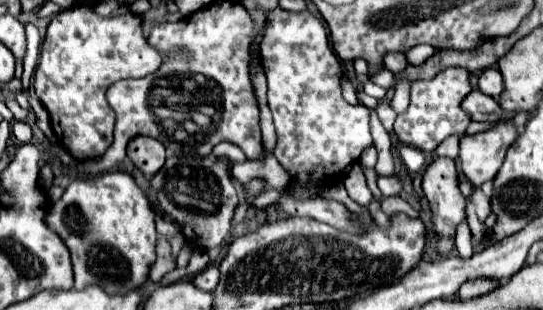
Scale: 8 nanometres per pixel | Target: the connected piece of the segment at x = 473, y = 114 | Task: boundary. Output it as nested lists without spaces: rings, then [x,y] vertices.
[[[479,89],[471,91],[471,93],[463,99],[461,109],[463,109],[473,121],[481,121],[481,123],[483,123],[483,121],[495,123],[495,121],[499,121],[501,113],[503,113],[503,109],[499,107],[499,103],[497,103],[493,97],[481,93]]]

